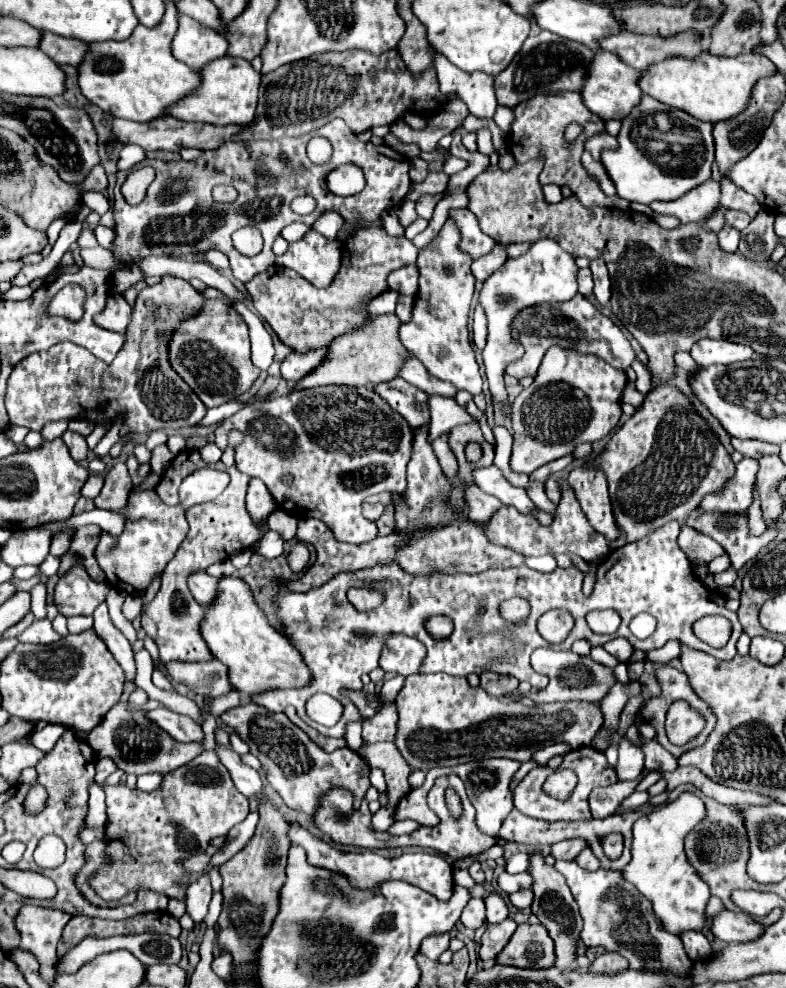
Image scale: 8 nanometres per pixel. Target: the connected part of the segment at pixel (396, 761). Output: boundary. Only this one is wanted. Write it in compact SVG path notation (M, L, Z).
M364 742L358 752L360 756L364 756L364 760L370 766L384 770L388 778L390 804L398 804L400 798L408 792L408 776L412 768L400 756L400 752L396 750L396 744L394 742L376 742L376 744Z

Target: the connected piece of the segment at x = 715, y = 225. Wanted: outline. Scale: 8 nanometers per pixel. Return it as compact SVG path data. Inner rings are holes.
M720 205L718 209L706 220L705 227L714 232L718 232L724 225L724 214L726 210L727 209L725 207Z

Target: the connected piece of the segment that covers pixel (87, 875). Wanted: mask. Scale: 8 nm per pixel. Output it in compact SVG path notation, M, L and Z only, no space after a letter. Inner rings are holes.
M95 840L86 846L86 864L76 876L76 887L84 895L88 895L88 900L100 907L113 907L118 905L132 904L136 898L137 893L131 892L124 896L121 900L116 902L108 902L99 900L93 889L90 888L88 880L95 875L97 870L107 861L105 855L106 844L104 840Z

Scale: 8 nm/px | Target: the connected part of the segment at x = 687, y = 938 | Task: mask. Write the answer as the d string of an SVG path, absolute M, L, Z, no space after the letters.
M682 932L680 940L682 940L684 950L686 950L686 954L692 962L694 960L704 960L712 954L710 942L706 940L706 936L702 932Z

